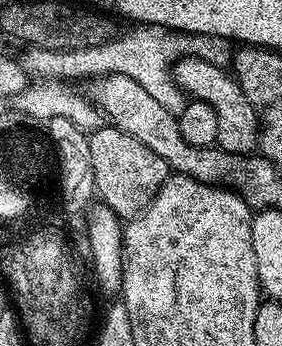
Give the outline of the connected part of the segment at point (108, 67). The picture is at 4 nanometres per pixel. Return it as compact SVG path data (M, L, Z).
M137 24L132 28L134 30L129 30L126 34L118 33L109 42L99 44L97 47L63 51L26 49L25 58L23 57L26 75L33 77L34 74L37 78L86 78L86 80L92 80L102 78L104 74L122 74L139 84L143 84L145 91L150 96L155 96L155 100L159 100L159 104L163 104L163 108L177 112L183 105L183 91L177 85L171 71L180 58L202 58L215 66L228 67L230 65L231 49L229 50L229 46L231 47L231 42L228 38L216 38L213 34L183 34L180 30L166 30L164 26L148 24Z

